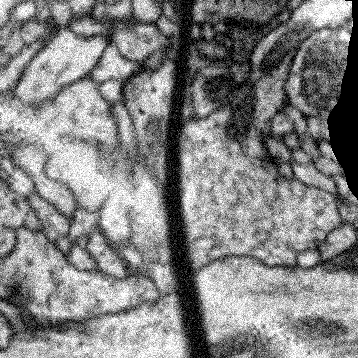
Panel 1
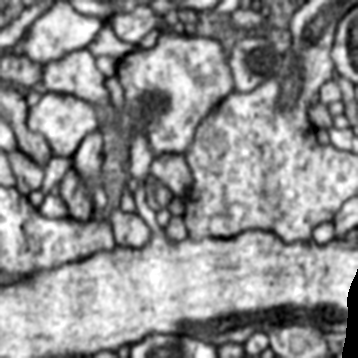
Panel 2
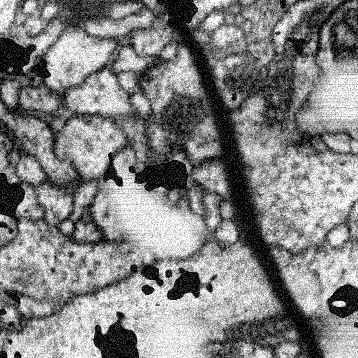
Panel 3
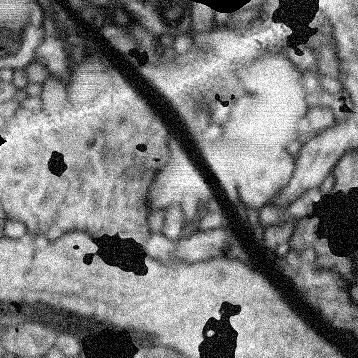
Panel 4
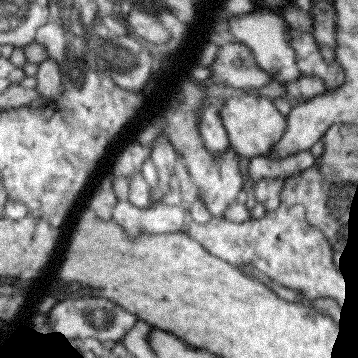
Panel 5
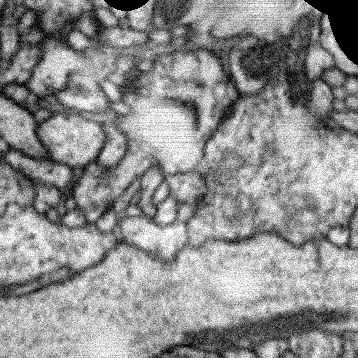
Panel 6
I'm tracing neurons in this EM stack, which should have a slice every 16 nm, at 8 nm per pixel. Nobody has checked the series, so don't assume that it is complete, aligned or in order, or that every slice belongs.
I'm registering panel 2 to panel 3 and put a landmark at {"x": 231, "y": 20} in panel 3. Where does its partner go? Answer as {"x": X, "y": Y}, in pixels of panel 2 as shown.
{"x": 248, "y": 4}

